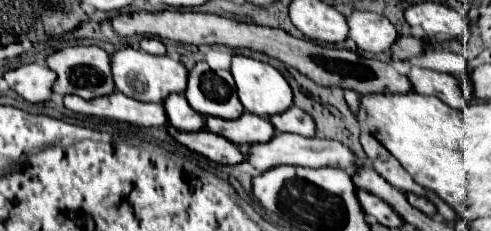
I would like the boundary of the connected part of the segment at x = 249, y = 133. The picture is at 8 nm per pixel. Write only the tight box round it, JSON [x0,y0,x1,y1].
[206,112,276,146]

